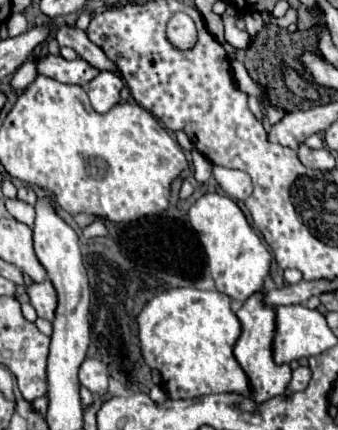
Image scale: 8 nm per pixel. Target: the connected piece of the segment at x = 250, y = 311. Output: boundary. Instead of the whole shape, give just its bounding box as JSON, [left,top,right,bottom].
[234,293,292,403]

